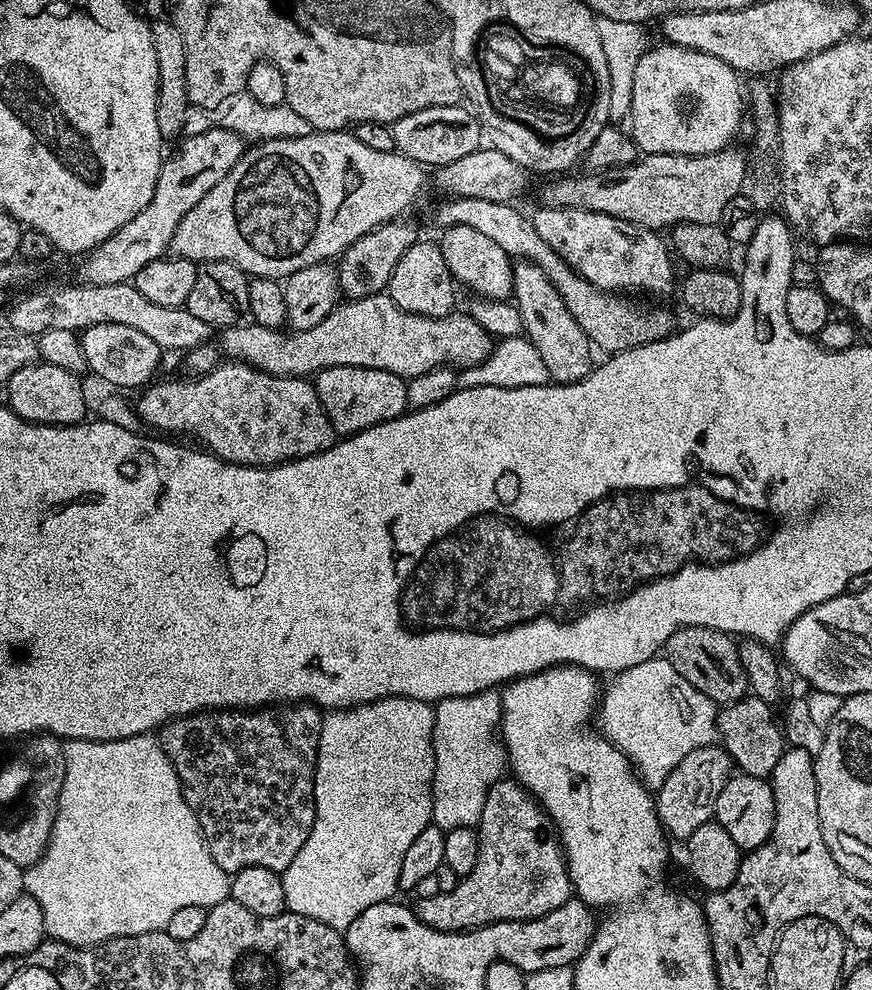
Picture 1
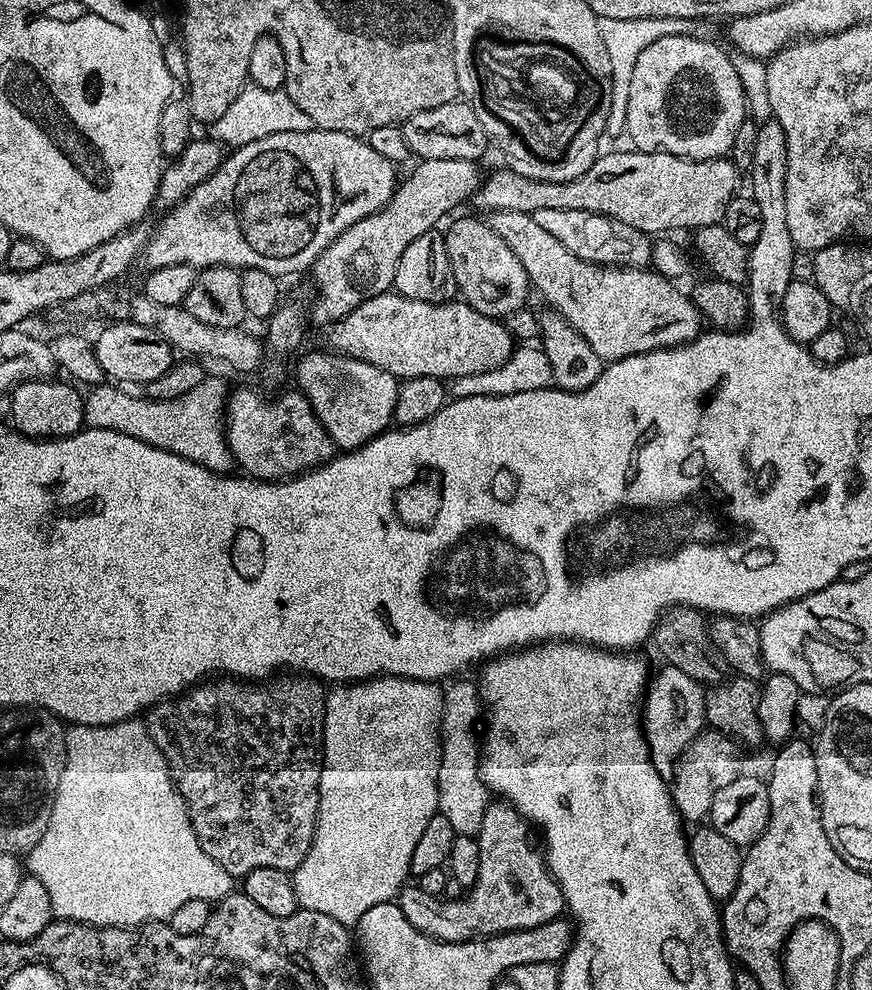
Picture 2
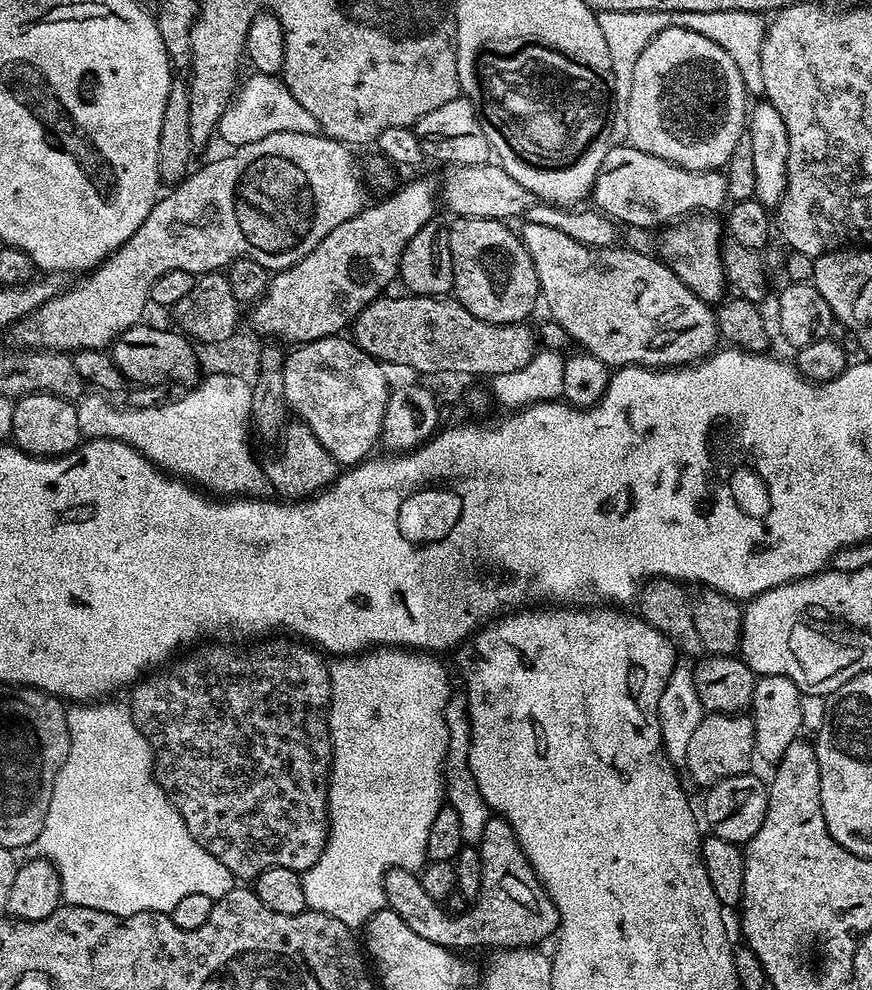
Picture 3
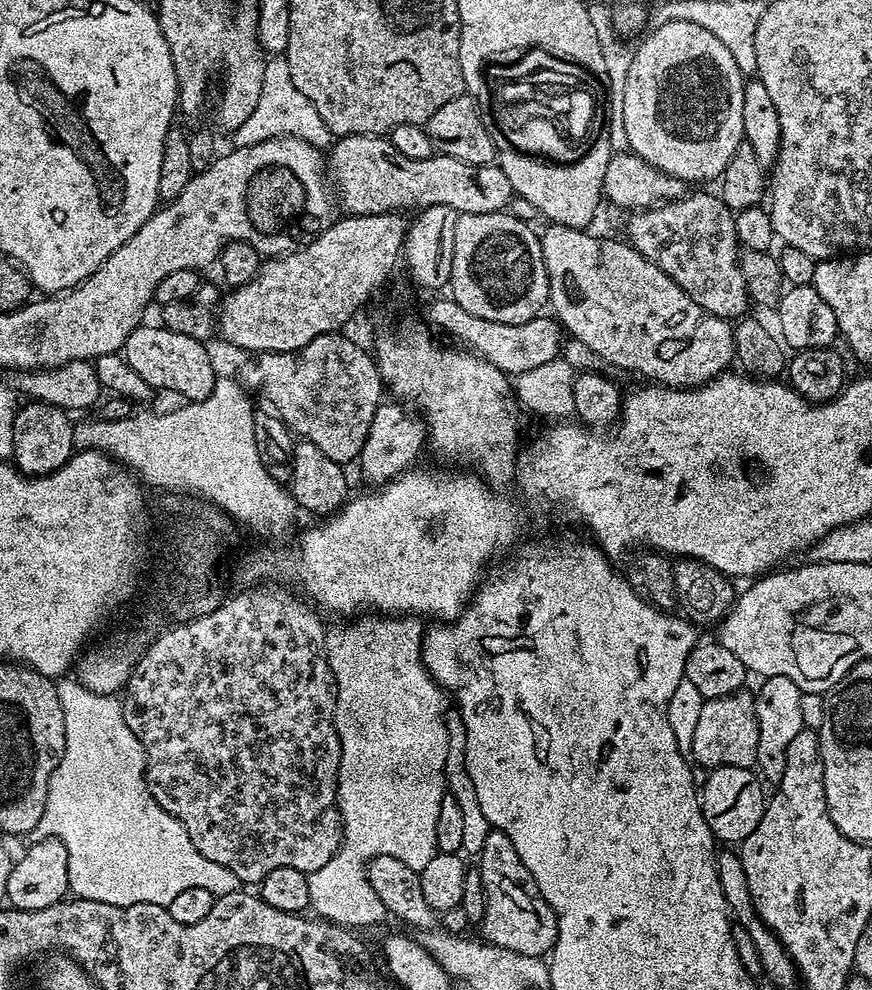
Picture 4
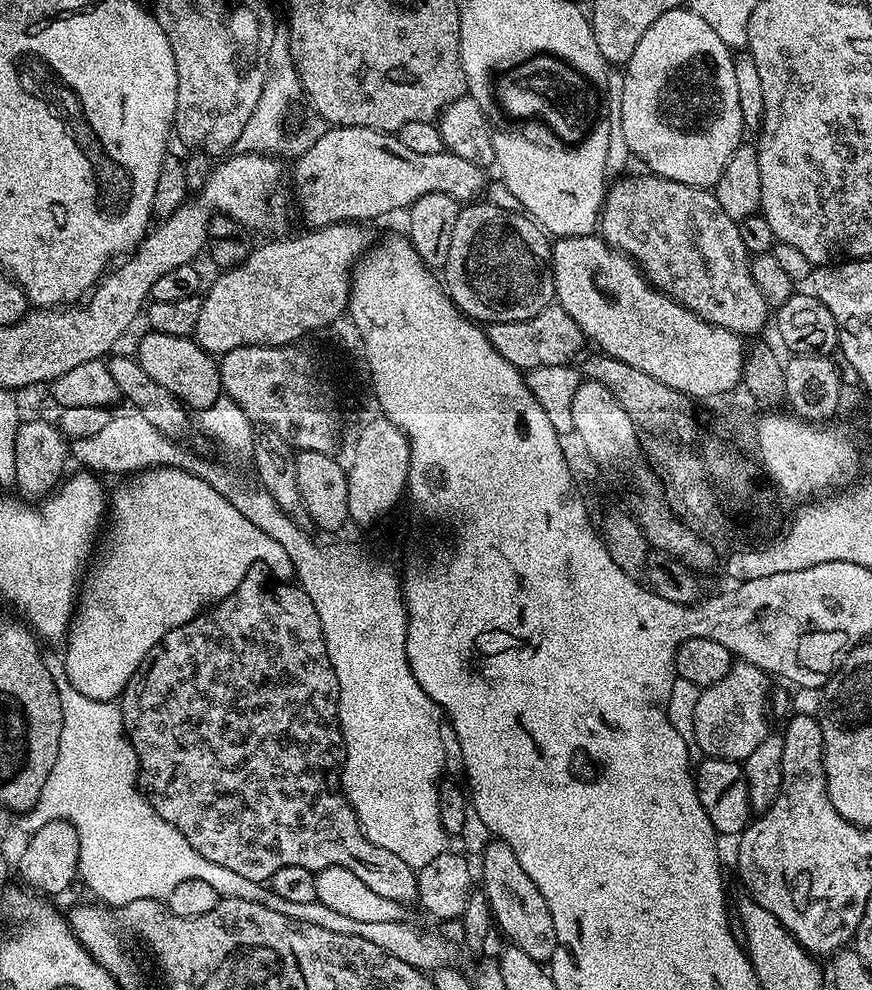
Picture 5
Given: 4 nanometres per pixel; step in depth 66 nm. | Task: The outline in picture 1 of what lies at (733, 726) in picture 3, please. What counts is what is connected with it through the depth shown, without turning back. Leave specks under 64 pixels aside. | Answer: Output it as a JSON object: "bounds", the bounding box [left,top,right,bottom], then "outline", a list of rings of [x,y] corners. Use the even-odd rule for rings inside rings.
{"bounds":[655,746,734,842],"outline":[[[720,746],[695,748],[670,770],[666,782],[655,793],[656,813],[664,831],[673,841],[686,842],[698,826],[702,826],[716,814],[718,794],[722,794],[722,786],[726,786],[728,777],[733,775],[734,765],[727,752]]]}

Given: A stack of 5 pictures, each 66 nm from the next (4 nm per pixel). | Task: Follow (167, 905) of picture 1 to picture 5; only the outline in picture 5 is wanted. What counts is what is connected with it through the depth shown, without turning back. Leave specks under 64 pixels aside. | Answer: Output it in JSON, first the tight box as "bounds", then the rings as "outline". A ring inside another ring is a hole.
{"bounds":[23,663,254,906],"outline":[[[53,663],[51,670],[62,702],[62,738],[58,742],[54,770],[50,770],[50,778],[46,778],[46,786],[42,786],[42,794],[36,799],[31,813],[23,817],[25,826],[35,830],[46,828],[53,822],[71,824],[76,829],[76,839],[80,841],[79,879],[82,884],[84,880],[85,886],[108,906],[123,906],[138,898],[164,900],[170,890],[174,890],[178,882],[186,882],[186,878],[198,878],[214,886],[222,898],[249,899],[249,890],[254,886],[252,880],[242,878],[242,874],[234,874],[234,870],[226,870],[226,866],[218,866],[218,862],[210,862],[210,858],[202,858],[202,854],[186,842],[184,835],[170,826],[166,818],[159,816],[154,806],[150,806],[138,783],[136,751],[124,731],[124,716],[119,707],[106,700],[78,694],[78,690],[70,686],[70,678],[66,678],[63,663]]]}

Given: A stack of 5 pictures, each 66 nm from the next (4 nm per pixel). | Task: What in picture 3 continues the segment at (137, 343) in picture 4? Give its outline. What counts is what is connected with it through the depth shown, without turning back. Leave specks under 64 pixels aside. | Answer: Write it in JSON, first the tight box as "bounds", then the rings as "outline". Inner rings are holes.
{"bounds":[110,322,202,386],"outline":[[[141,322],[134,328],[127,328],[110,345],[110,355],[125,381],[133,380],[133,385],[141,384],[186,384],[192,386],[201,379],[202,369],[197,349],[189,337],[179,331],[167,332],[164,328],[151,328],[148,322]]]}

